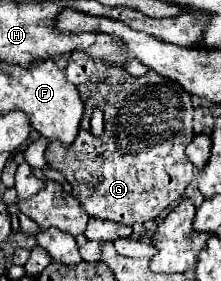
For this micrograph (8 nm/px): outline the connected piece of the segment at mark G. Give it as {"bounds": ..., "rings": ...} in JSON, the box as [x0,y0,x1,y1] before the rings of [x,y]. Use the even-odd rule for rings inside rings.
{"bounds":[45,51,195,225],"rings":[[[73,51],[73,53],[71,53],[71,59],[69,59],[69,65],[67,65],[65,75],[67,75],[67,79],[77,87],[81,101],[85,101],[85,111],[83,111],[79,135],[77,135],[77,139],[75,139],[73,145],[61,145],[61,143],[57,143],[57,141],[55,141],[55,143],[51,141],[51,143],[47,145],[47,151],[45,151],[45,161],[47,161],[47,165],[49,165],[51,169],[59,171],[59,173],[71,183],[71,187],[73,187],[71,195],[81,201],[81,205],[83,205],[83,209],[89,213],[89,217],[109,219],[109,221],[125,223],[125,225],[133,225],[133,223],[137,223],[137,221],[139,221],[139,223],[145,223],[145,221],[157,219],[173,201],[181,199],[181,195],[185,193],[187,185],[189,185],[189,183],[193,181],[193,177],[195,177],[195,175],[193,175],[193,165],[191,165],[191,161],[189,161],[187,155],[185,155],[185,147],[187,147],[187,145],[191,143],[191,139],[193,139],[193,111],[195,111],[195,107],[193,107],[193,103],[191,103],[191,95],[185,93],[185,89],[181,89],[175,81],[168,81],[153,71],[149,71],[139,78],[134,77],[131,73],[127,73],[125,69],[109,67],[109,65],[105,65],[100,59],[91,57],[91,55],[83,53],[83,51]],[[95,107],[103,111],[103,127],[105,127],[105,129],[103,129],[101,135],[91,135],[89,119],[91,119],[91,113],[93,113]]]}

